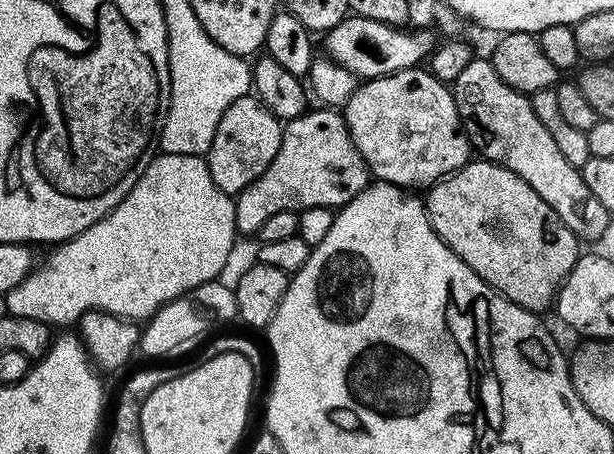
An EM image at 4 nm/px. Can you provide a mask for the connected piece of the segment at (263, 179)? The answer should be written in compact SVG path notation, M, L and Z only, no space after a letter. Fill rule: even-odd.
M333 108L317 109L321 110L310 109L297 118L288 119L284 123L279 152L275 152L275 160L271 160L271 164L267 164L263 176L259 176L249 187L236 195L233 207L235 208L238 235L256 235L257 230L263 228L267 219L270 216L275 216L275 212L287 212L288 210L300 212L307 208L319 208L320 206L343 207L359 191L370 185L369 168L351 140L349 130L345 127L344 117Z

